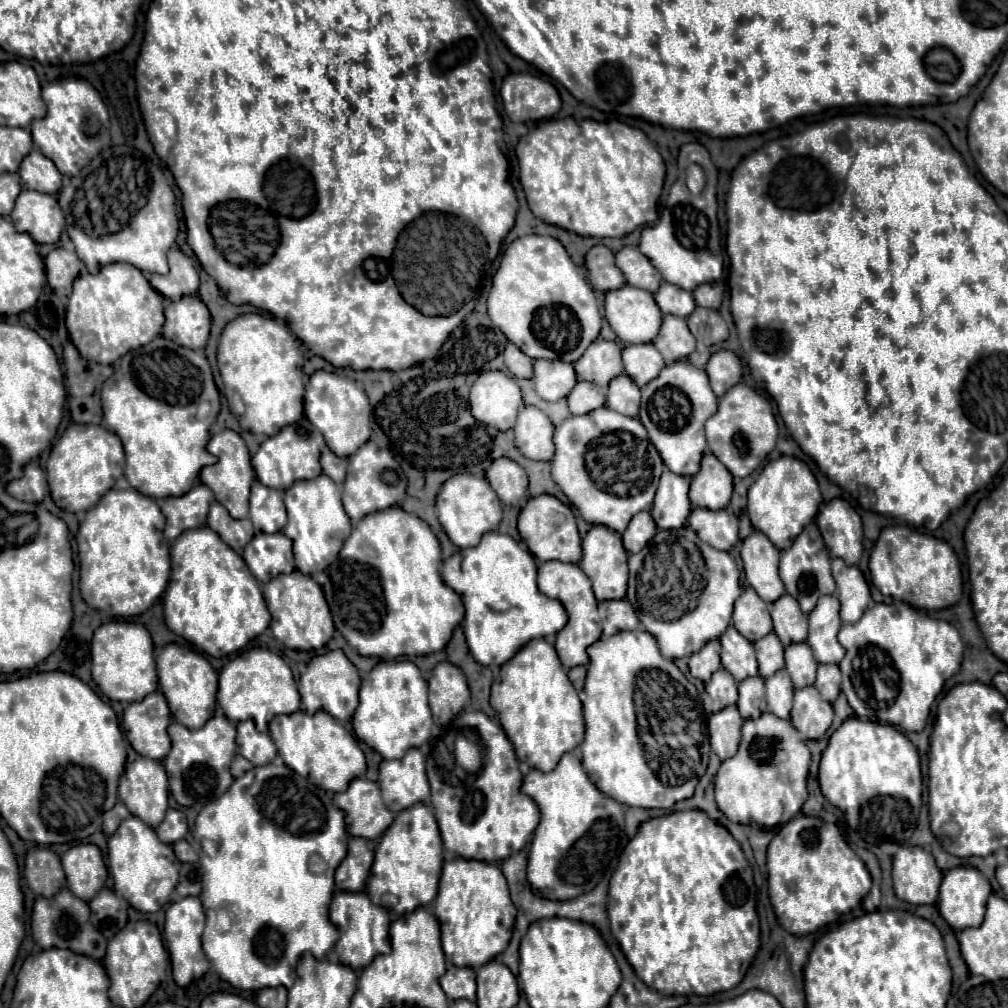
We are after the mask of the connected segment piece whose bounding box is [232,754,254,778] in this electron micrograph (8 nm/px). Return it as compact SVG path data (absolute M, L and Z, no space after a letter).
M238 754L238 756L234 758L234 762L232 762L232 776L238 778L238 776L242 776L246 770L250 770L252 766L254 766L252 762L248 762L244 756Z

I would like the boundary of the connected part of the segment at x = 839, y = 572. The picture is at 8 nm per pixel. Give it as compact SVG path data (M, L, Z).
M832 560L832 574L838 584L838 600L842 604L840 616L844 624L860 620L870 604L870 588L856 566L846 566L842 560Z

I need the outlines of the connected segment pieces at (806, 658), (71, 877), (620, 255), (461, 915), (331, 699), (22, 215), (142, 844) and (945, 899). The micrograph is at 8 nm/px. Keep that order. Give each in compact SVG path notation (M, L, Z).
M806 642L790 644L786 648L786 670L796 690L814 684L816 668L818 668L818 662L814 660L812 648L808 648Z
M94 844L72 846L62 856L62 866L66 872L68 888L84 902L92 900L92 896L104 886L108 878L102 852Z
M626 246L616 252L616 266L622 270L628 284L648 292L656 292L656 288L660 288L662 274L636 246Z
M464 858L446 862L442 868L440 890L434 900L434 916L440 922L444 956L454 966L480 968L502 954L512 938L516 908L510 900L500 866Z
M342 650L326 652L322 656L316 656L310 660L308 670L300 676L298 690L302 696L302 704L306 712L318 712L324 710L336 720L348 720L354 710L358 708L358 688L360 688L360 676L356 666L344 656Z
M22 190L10 214L18 232L30 234L38 244L54 244L64 228L58 200L48 194Z
M136 816L122 820L114 836L108 838L108 868L114 878L114 892L140 912L158 912L168 902L178 884L180 866L172 846L160 842L156 832Z
M970 866L952 868L952 870L944 872L944 880L942 880L942 886L940 886L940 896L938 896L938 910L940 910L942 918L956 932L962 932L966 928L982 924L984 912L986 912L986 902L988 902L990 894L992 894L990 882L986 880L986 876L980 870L970 868Z

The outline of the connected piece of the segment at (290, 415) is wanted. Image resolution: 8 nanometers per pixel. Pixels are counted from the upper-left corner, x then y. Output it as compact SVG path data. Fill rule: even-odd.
M260 314L234 318L221 334L217 361L228 406L244 430L270 438L302 418L302 354L298 340L282 320Z

